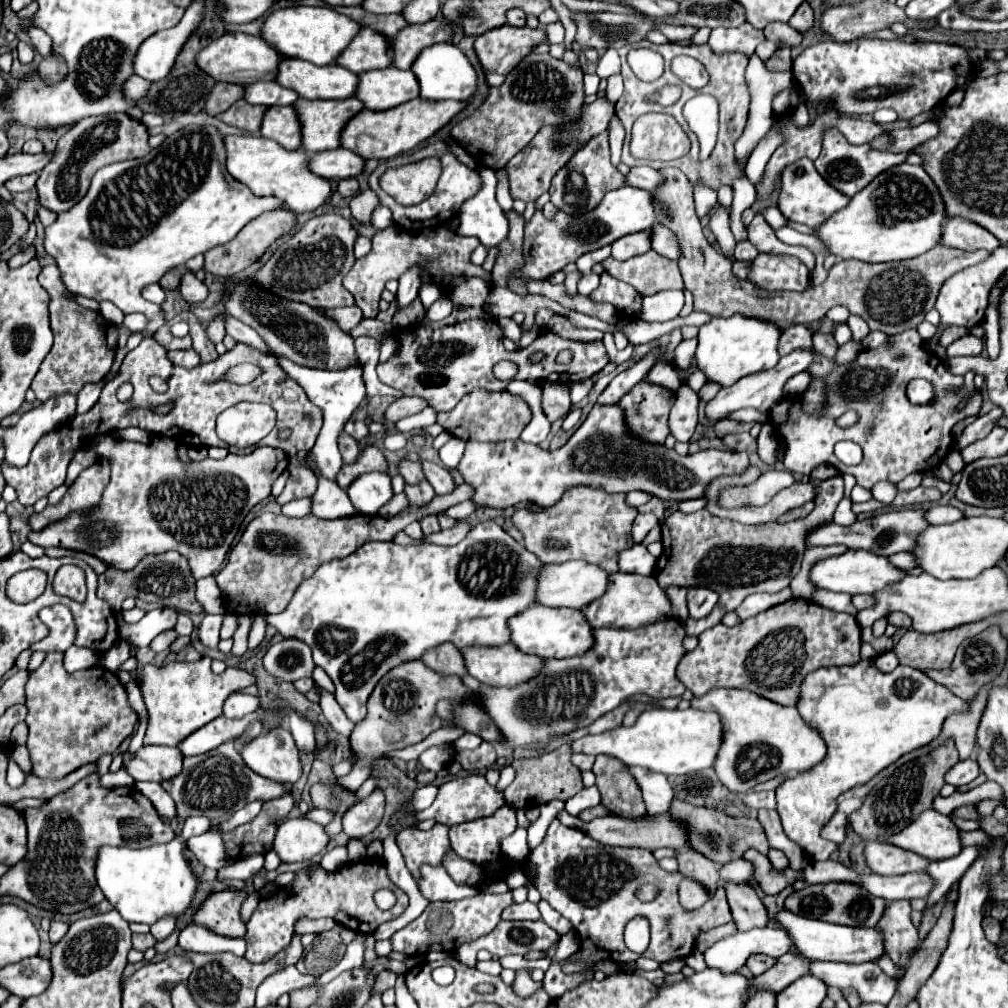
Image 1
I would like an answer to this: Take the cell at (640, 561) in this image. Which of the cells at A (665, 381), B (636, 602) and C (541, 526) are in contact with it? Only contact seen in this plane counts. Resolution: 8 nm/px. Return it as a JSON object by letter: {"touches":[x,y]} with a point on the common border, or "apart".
{"A":"apart","B":{"touches":[635,573]},"C":{"touches":[619,554]}}

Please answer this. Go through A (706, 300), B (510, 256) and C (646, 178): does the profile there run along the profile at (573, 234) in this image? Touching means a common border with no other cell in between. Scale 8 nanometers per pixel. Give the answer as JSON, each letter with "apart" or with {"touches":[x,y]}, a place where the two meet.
{"A":{"touches":[653,206]},"B":{"touches":[521,255]},"C":{"touches":[638,188]}}

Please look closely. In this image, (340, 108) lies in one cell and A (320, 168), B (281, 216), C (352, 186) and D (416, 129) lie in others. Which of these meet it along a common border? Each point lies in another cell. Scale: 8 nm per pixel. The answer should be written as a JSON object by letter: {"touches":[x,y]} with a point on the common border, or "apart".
{"A":{"touches":[324,150]},"B":"apart","C":"apart","D":{"touches":[345,124]}}

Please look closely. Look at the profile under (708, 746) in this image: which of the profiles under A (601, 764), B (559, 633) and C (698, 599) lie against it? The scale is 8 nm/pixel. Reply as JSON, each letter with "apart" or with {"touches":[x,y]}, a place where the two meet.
{"A":{"touches":[612,757]},"B":"apart","C":"apart"}

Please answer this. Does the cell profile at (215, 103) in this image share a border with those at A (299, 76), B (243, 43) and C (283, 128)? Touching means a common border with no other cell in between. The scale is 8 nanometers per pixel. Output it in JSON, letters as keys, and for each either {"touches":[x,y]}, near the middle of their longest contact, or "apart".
{"A":"apart","B":{"touches":[230,82]},"C":"apart"}

